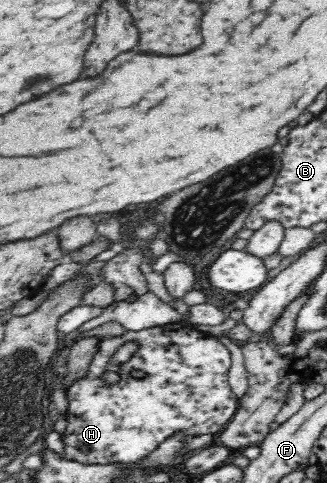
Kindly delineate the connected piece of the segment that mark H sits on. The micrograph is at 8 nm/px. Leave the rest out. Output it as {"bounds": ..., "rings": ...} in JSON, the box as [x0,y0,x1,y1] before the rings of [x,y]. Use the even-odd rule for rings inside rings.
{"bounds":[62,322,239,464],"rings":[[[187,322],[149,327],[138,333],[125,330],[120,335],[99,337],[97,351],[88,367],[88,377],[71,385],[66,391],[68,408],[65,418],[68,425],[62,435],[65,450],[70,459],[83,464],[135,464],[147,459],[153,451],[159,449],[161,443],[175,435],[182,435],[185,443],[205,433],[218,435],[235,415],[239,403],[239,398],[228,384],[231,364],[229,350],[222,343],[217,342],[213,335],[201,332]],[[129,339],[140,341],[139,352],[120,366],[109,364],[113,352]],[[107,371],[119,374],[121,381],[112,386],[105,384],[99,376]],[[133,371],[141,371],[145,377],[134,377]]]}

